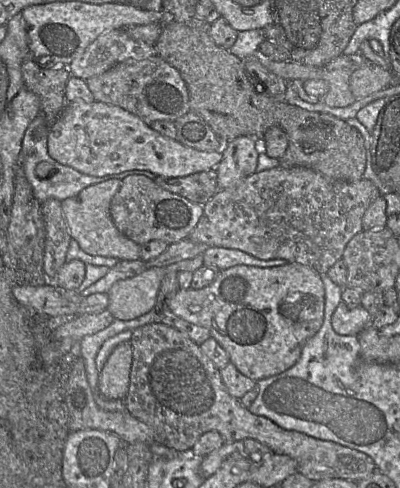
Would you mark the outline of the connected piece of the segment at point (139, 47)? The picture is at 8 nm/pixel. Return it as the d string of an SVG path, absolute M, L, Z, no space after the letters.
M113 29L99 35L67 68L74 77L87 80L127 59L156 56L155 44L133 39L126 29Z

